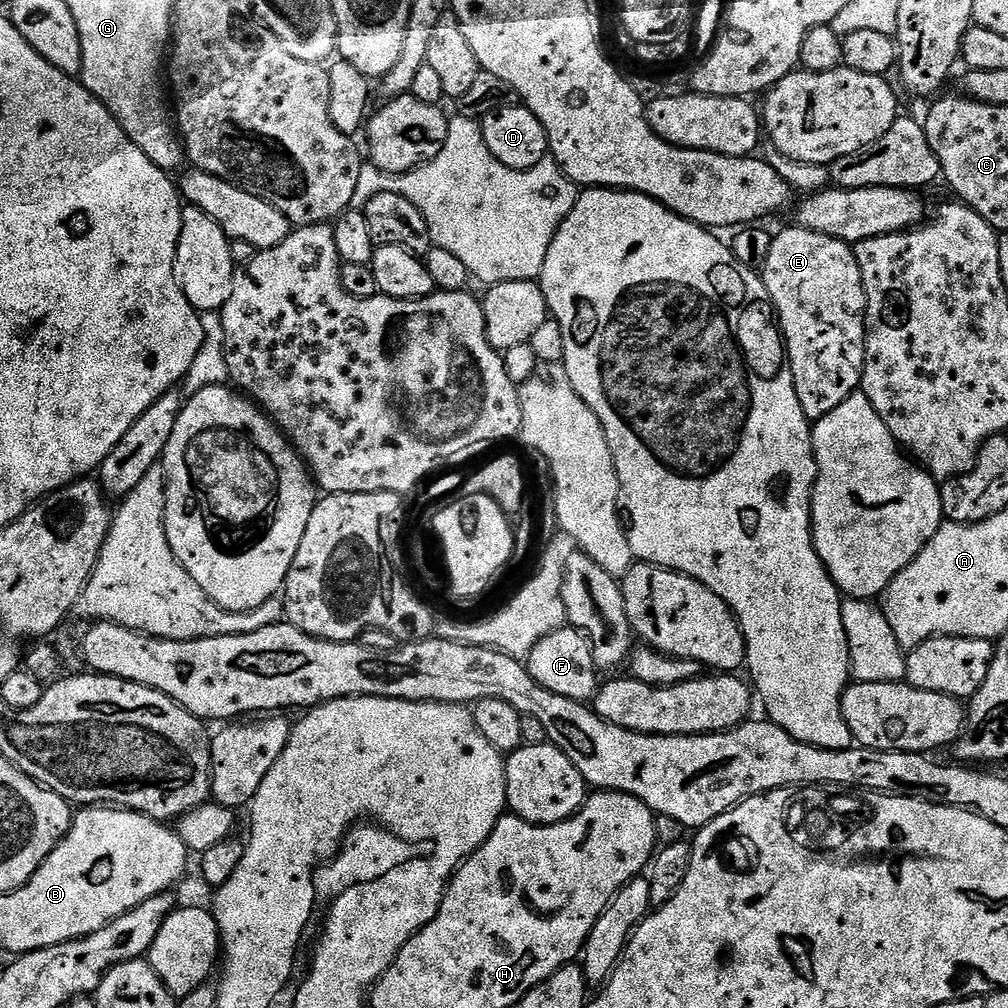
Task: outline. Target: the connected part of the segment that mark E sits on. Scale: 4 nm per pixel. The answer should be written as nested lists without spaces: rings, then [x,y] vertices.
[[[784,228],[773,235],[762,279],[784,337],[786,364],[798,390],[798,402],[802,402],[810,422],[821,420],[834,406],[842,406],[864,379],[864,317],[868,303],[853,245],[811,232],[809,228]]]

